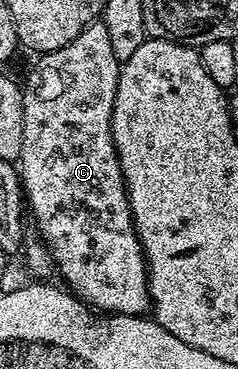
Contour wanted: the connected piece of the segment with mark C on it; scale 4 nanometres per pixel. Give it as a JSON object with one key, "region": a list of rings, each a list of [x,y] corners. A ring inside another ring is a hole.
{"region":[[[103,20],[93,21],[72,43],[60,47],[51,53],[43,53],[38,61],[30,69],[26,81],[22,85],[22,102],[24,103],[24,135],[20,143],[20,155],[17,164],[20,166],[20,180],[24,190],[24,201],[28,206],[28,213],[34,216],[38,224],[37,236],[50,252],[50,260],[56,273],[59,273],[66,282],[65,288],[73,293],[79,301],[85,301],[87,305],[106,315],[121,315],[123,317],[141,317],[151,308],[150,303],[150,275],[146,267],[146,252],[142,249],[142,240],[138,238],[138,232],[134,229],[134,220],[130,210],[130,200],[126,194],[126,180],[120,167],[118,152],[114,146],[114,132],[112,131],[112,111],[116,99],[116,87],[118,86],[118,61],[108,39],[108,27]]]}

